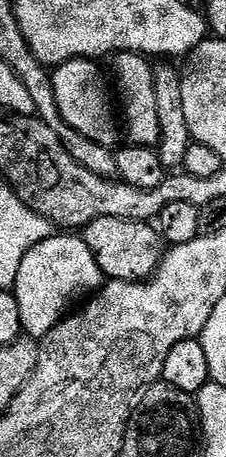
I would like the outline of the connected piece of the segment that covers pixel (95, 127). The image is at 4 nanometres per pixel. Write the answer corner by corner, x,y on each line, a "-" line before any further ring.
79,59
59,65
53,70
52,87
56,91
56,107
60,107
60,115
64,123
68,123
68,127
92,139
92,143
114,147
119,144
117,141
118,133
120,137
120,121
116,116
115,106
114,109
110,106
112,93
108,88
107,78
105,81
101,71
94,65
97,64
93,60

